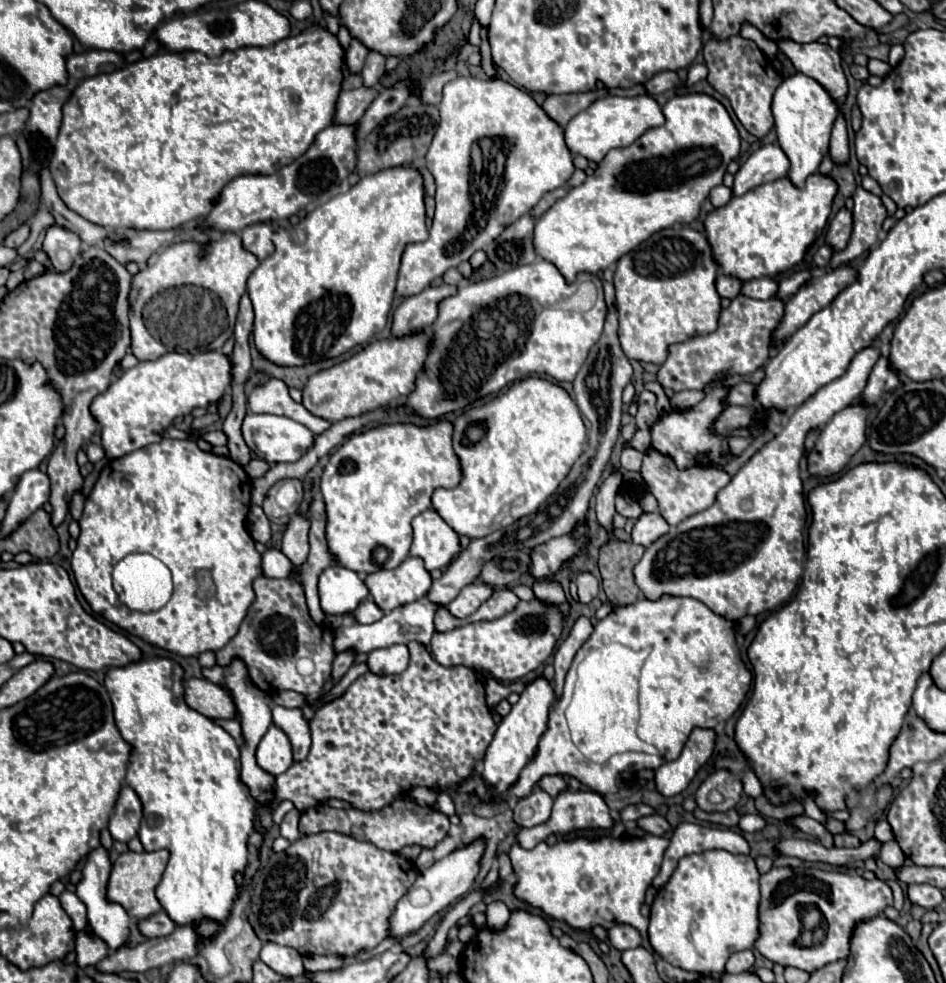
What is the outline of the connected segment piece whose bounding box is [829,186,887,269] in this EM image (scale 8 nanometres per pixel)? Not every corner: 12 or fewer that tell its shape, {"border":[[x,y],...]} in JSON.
{"border":[[855,190],[851,240],[835,266],[871,250],[887,218],[881,198]]}

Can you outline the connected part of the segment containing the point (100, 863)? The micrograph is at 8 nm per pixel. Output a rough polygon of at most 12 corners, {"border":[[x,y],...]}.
{"border":[[103,846],[85,862],[77,896],[93,932],[111,950],[129,938],[131,918],[107,900],[111,874]]}

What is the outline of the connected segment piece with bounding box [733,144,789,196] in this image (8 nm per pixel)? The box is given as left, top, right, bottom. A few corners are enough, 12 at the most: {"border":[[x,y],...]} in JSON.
{"border":[[781,146],[755,150],[735,174],[733,194],[783,178]]}

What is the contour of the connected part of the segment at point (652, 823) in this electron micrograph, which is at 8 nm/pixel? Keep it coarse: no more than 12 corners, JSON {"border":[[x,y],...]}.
{"border":[[643,816],[637,824],[649,834],[671,834],[663,816]]}

